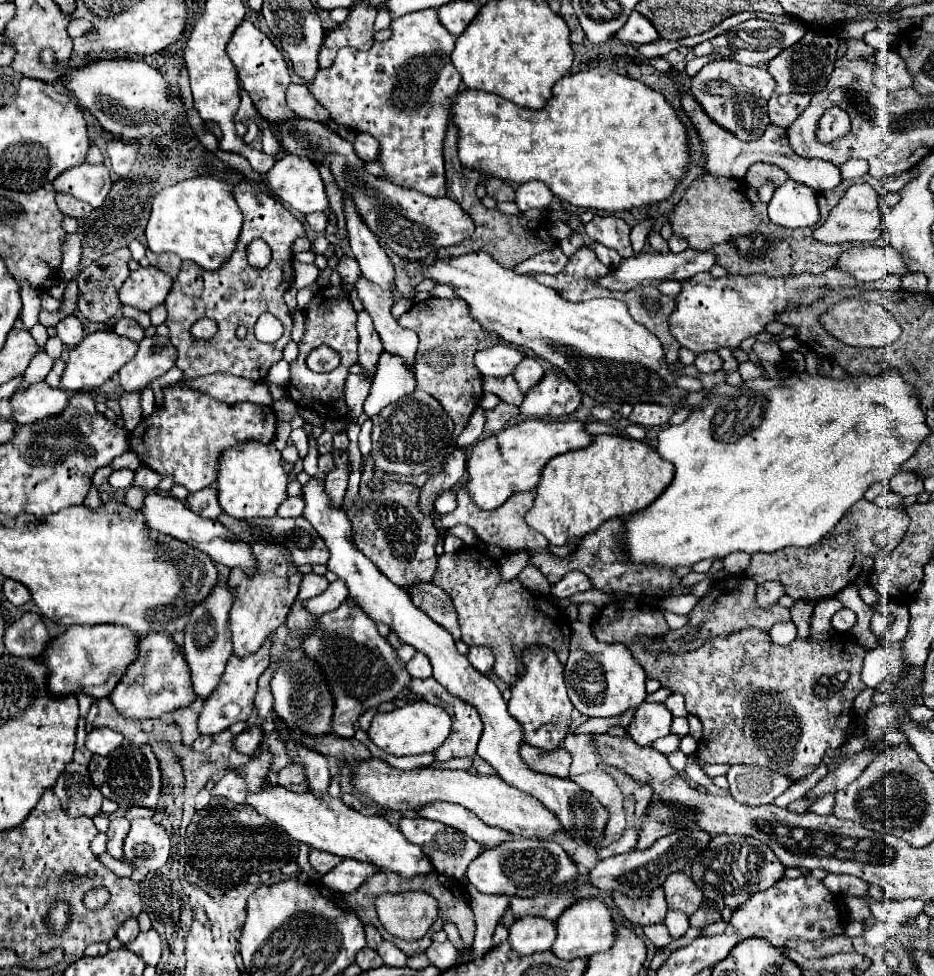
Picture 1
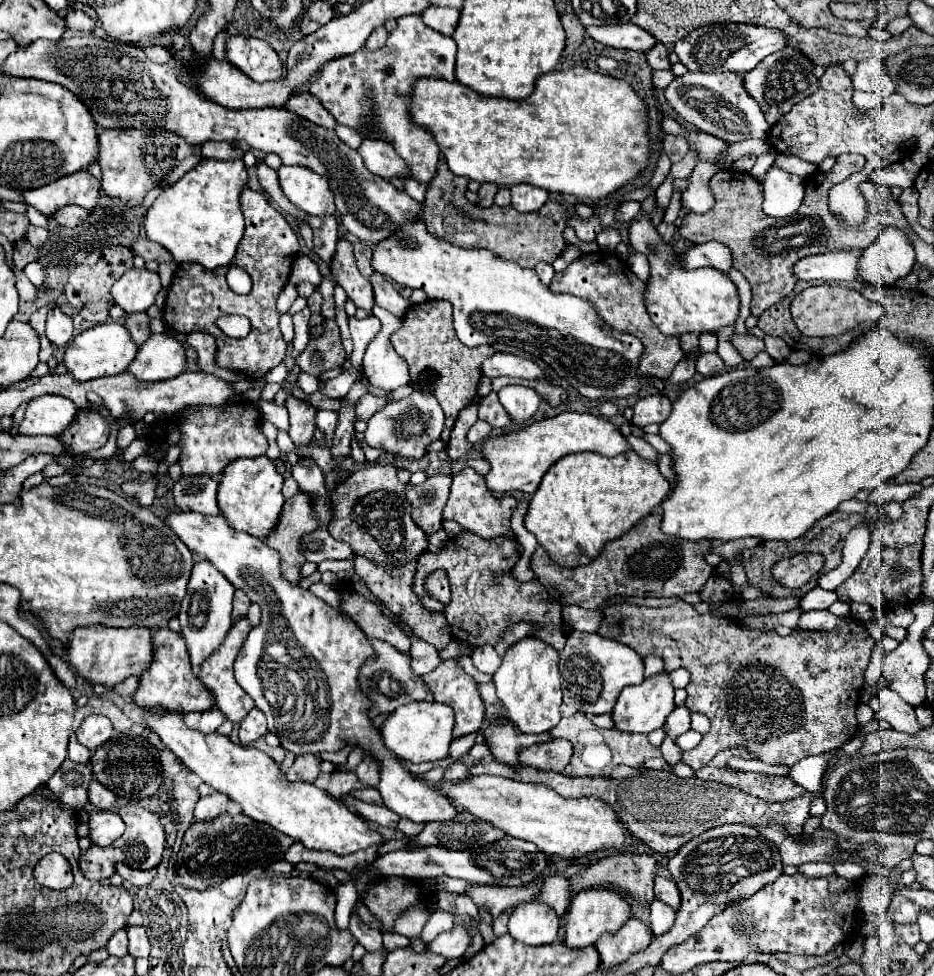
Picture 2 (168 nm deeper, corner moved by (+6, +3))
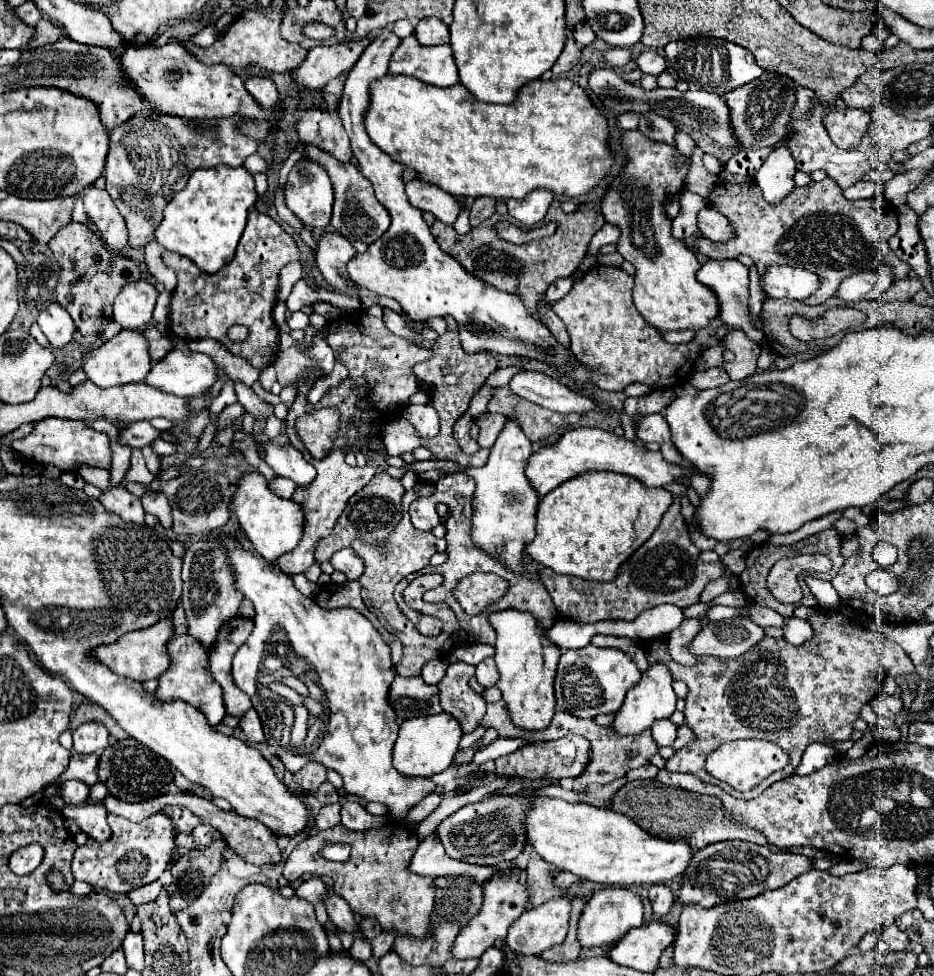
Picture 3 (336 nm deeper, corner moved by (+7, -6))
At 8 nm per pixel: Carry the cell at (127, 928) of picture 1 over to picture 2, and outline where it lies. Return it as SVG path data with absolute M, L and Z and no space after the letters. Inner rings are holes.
M121 928L119 932L115 932L111 936L111 940L107 942L107 952L111 956L125 956L127 954L127 930Z

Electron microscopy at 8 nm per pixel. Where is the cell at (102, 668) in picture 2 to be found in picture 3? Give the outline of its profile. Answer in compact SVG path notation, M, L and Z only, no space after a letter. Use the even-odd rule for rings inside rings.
M162 619L156 625L146 627L142 631L132 631L132 633L122 635L112 645L102 645L102 647L94 649L92 657L98 659L100 663L104 663L106 667L110 667L114 673L118 673L122 677L130 677L130 679L136 679L136 681L158 679L170 667L170 655L166 651L166 643L170 641L172 635L174 635L172 621Z

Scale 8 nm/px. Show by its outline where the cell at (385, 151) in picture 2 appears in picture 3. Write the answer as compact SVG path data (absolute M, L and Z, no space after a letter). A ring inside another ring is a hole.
M412 179L406 185L406 195L410 205L414 205L420 211L432 213L438 221L446 225L454 225L464 205L450 193L438 189L436 185L422 183L420 179Z

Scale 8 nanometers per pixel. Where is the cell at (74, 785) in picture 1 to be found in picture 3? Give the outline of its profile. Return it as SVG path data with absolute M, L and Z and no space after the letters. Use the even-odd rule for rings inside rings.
M66 781L60 785L60 795L66 801L66 805L80 805L88 801L90 787L84 781Z

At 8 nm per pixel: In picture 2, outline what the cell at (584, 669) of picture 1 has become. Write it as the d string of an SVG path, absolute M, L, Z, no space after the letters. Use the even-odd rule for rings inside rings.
M571 630L567 634L567 644L559 660L559 672L563 702L575 706L579 712L585 714L611 714L621 690L645 680L643 660L635 652L631 652L631 648L615 640L607 640L599 634L579 630Z

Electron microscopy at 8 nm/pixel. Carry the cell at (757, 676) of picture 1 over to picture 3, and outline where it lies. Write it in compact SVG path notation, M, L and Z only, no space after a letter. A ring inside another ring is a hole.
M814 609L814 613L808 618L808 622L814 629L814 637L802 645L790 645L784 637L764 637L754 649L744 653L738 659L716 659L716 657L700 657L694 667L682 667L676 665L668 653L664 639L652 639L646 645L646 655L650 663L662 661L672 669L674 679L682 679L688 685L688 697L684 707L684 725L690 727L696 735L692 743L676 751L668 761L668 771L678 773L692 773L700 777L702 781L716 781L712 779L706 769L704 761L706 757L718 749L722 743L730 739L768 739L776 745L780 745L790 755L790 765L766 781L762 781L762 789L768 789L772 783L792 775L802 759L802 753L812 741L822 743L824 739L834 741L846 741L852 733L854 721L860 717L860 709L864 703L868 703L880 689L878 689L878 667L880 665L880 639L878 635L850 619L848 615L840 613L838 609Z

